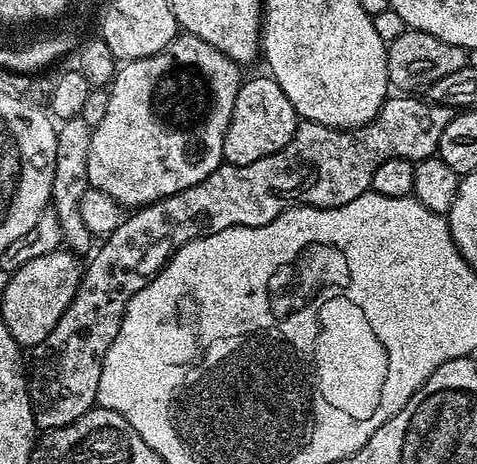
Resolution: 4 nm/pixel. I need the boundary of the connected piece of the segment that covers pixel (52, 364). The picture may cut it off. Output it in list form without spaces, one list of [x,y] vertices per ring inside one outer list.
[[[402,93],[395,96],[395,99],[394,96],[387,98],[376,117],[372,117],[372,121],[368,121],[363,127],[343,129],[309,121],[299,122],[296,133],[292,133],[292,141],[288,141],[284,149],[268,157],[260,157],[260,161],[252,161],[252,165],[237,167],[226,163],[208,177],[204,177],[204,181],[127,214],[120,226],[101,240],[102,248],[89,256],[90,264],[85,264],[76,297],[70,302],[68,309],[64,309],[64,317],[56,321],[56,329],[52,329],[52,333],[48,333],[44,341],[32,348],[34,368],[29,368],[28,386],[35,428],[45,433],[67,427],[72,425],[72,421],[84,417],[84,413],[88,413],[90,408],[97,404],[104,357],[112,341],[116,341],[116,333],[120,333],[128,301],[132,301],[132,297],[136,297],[136,293],[140,293],[140,289],[150,283],[165,267],[170,256],[179,251],[185,243],[205,235],[220,233],[220,229],[263,227],[291,207],[348,205],[348,201],[356,201],[356,197],[370,190],[372,173],[376,173],[376,169],[380,169],[384,161],[431,158],[438,150],[440,133],[448,129],[448,121],[452,118],[451,108],[441,107],[439,103],[431,103],[422,97],[407,97]]]

